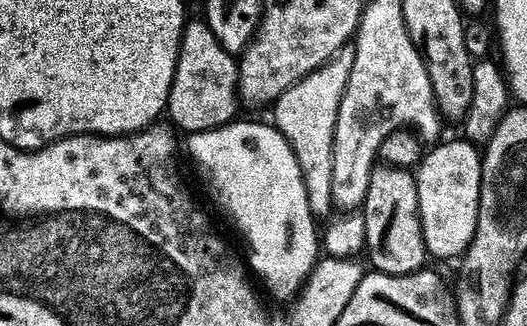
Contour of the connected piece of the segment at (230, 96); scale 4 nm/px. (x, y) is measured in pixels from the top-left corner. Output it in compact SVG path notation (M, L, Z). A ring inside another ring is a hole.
M187 20L168 106L168 117L171 117L169 120L173 128L178 131L183 129L186 135L193 135L231 124L239 116L240 110L238 67L235 54L220 47L220 39L212 35L205 20Z

